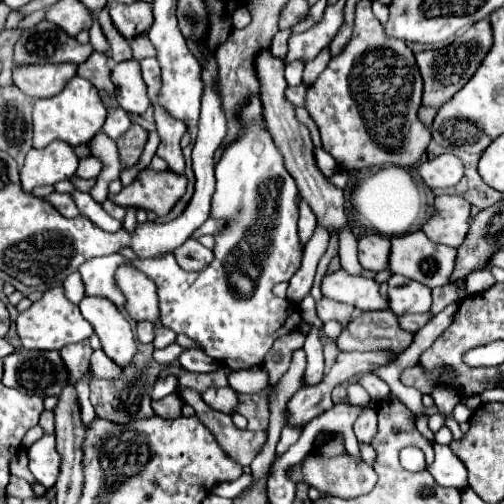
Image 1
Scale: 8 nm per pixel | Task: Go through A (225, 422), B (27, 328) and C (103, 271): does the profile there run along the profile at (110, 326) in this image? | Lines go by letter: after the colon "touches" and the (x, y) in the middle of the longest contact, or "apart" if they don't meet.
A: apart
B: touches (86, 319)
C: touches (104, 298)

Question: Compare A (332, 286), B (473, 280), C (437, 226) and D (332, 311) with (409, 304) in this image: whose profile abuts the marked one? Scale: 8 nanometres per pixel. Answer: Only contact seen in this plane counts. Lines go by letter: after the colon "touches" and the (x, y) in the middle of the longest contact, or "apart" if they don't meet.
A: touches (388, 302)
B: apart
C: apart
D: apart

